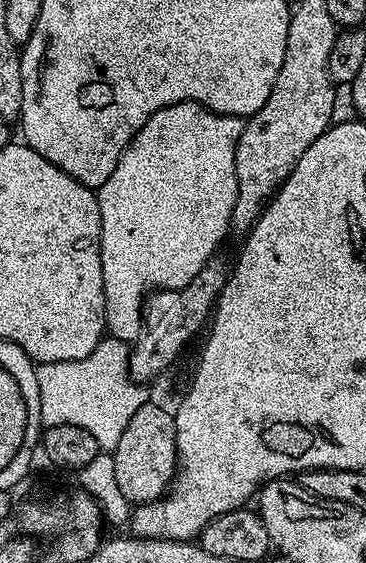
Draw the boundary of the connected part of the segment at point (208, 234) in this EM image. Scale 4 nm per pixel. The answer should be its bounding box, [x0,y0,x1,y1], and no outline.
[97,103,243,340]

